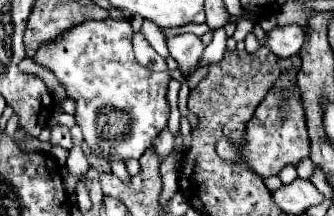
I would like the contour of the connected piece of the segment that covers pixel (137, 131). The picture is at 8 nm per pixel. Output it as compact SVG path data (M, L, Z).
M105 18L101 22L85 22L61 32L57 38L47 40L35 54L35 64L51 70L63 84L67 98L75 102L75 122L83 130L85 142L105 160L127 160L141 158L143 152L155 142L157 134L167 126L169 104L167 104L167 72L151 72L135 59L131 48L133 28L129 20Z

